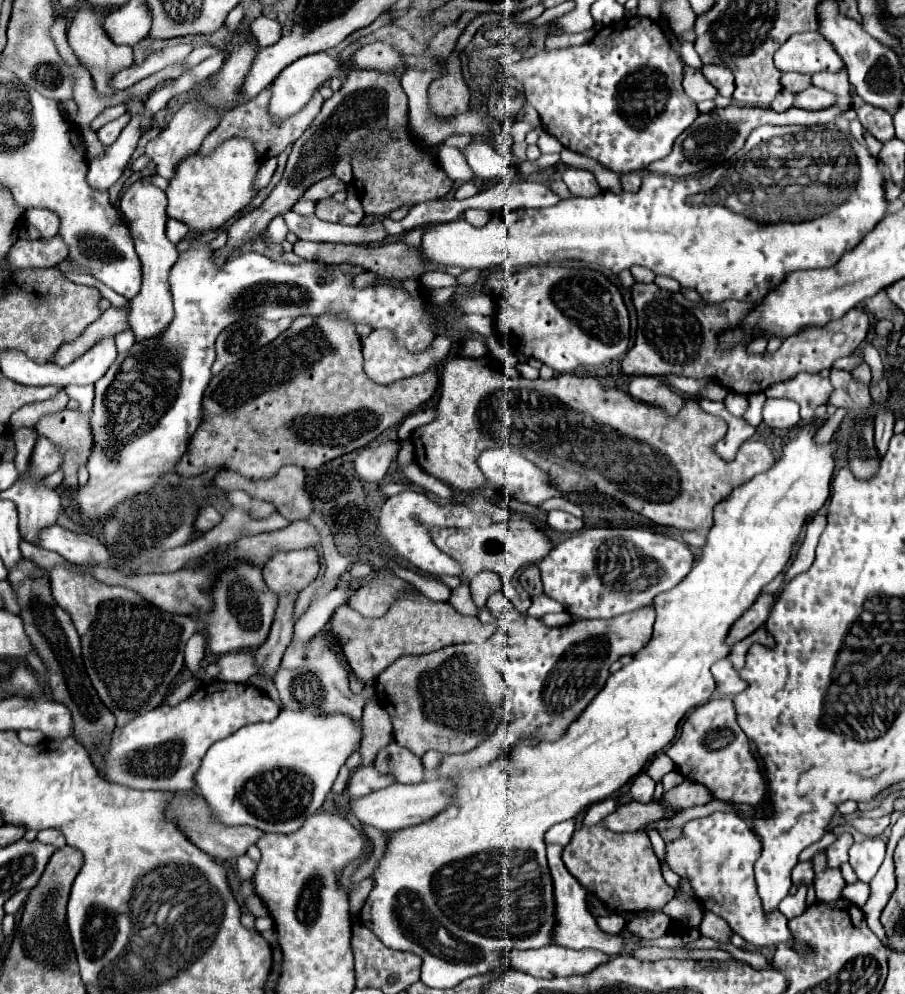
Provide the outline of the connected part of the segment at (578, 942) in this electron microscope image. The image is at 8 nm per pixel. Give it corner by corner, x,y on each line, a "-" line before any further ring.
548,845
546,851
548,851
548,867
552,875
552,885
554,885
554,897
556,897
556,931
552,935
552,943
568,947
568,949
596,949
606,955
618,955
618,953
630,951
630,947
622,941
620,935
608,935
598,929
596,919
586,909
586,889
568,873
568,869
564,867
560,859
562,847

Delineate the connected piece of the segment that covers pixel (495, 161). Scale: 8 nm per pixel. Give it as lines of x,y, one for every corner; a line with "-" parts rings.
472,139
462,149
462,155
466,157
478,179
504,179
508,175
508,161
498,155
496,149
490,147
486,141

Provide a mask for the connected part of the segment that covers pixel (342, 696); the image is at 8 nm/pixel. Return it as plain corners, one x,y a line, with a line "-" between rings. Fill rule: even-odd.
324,633
314,635
302,645
290,645
276,671
274,685
280,695
280,703
292,711
308,711
314,715
348,715
354,723
362,721
362,707
368,697
368,689
354,695
348,687
348,673
342,667
336,653
328,647

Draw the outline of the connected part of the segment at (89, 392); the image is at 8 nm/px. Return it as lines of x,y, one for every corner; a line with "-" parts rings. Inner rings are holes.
66,385
64,391
66,391
66,395
68,395
70,399
76,399
76,401
80,403
80,407
78,407
80,413
86,413
86,411
92,409
92,399
94,399
94,389
92,389
92,385
88,385
88,387

